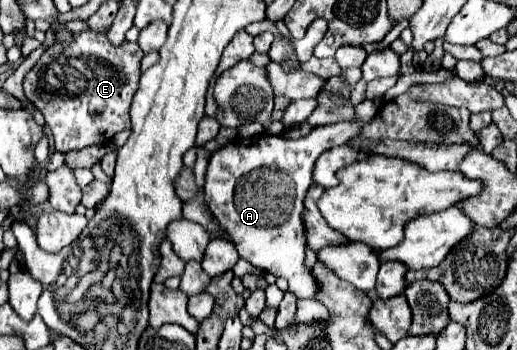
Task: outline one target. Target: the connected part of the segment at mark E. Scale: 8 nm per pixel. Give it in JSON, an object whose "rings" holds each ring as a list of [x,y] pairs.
{"rings":[[[85,31],[73,35],[73,45],[53,43],[35,67],[25,75],[27,99],[45,113],[45,123],[53,133],[55,151],[67,153],[89,145],[109,143],[119,131],[131,127],[129,107],[141,77],[143,51],[137,43],[113,45],[107,35]]]}

